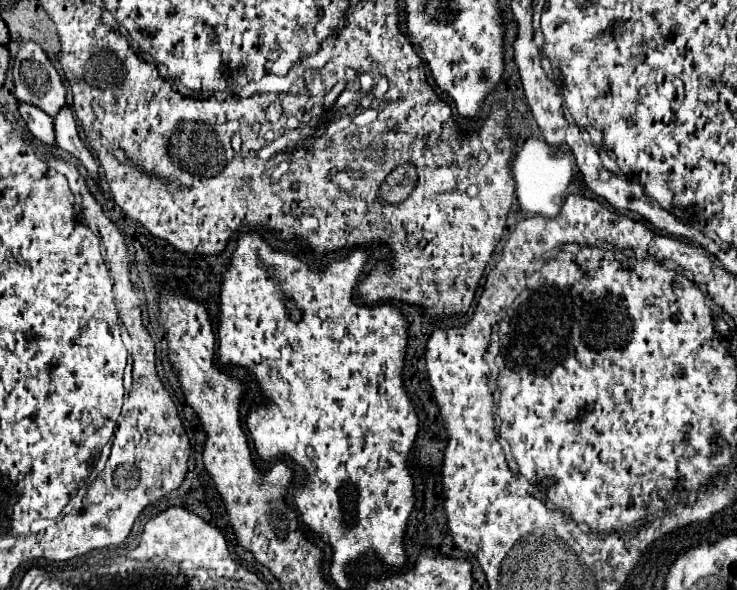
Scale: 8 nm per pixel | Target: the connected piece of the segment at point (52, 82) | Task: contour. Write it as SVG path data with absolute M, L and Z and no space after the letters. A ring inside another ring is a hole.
M26 42L20 46L12 72L14 72L14 84L16 84L16 98L20 102L32 104L32 106L44 110L52 118L60 112L60 108L66 106L66 86L64 86L62 78L58 76L56 68L52 66L52 62L48 60L46 52L36 42Z

